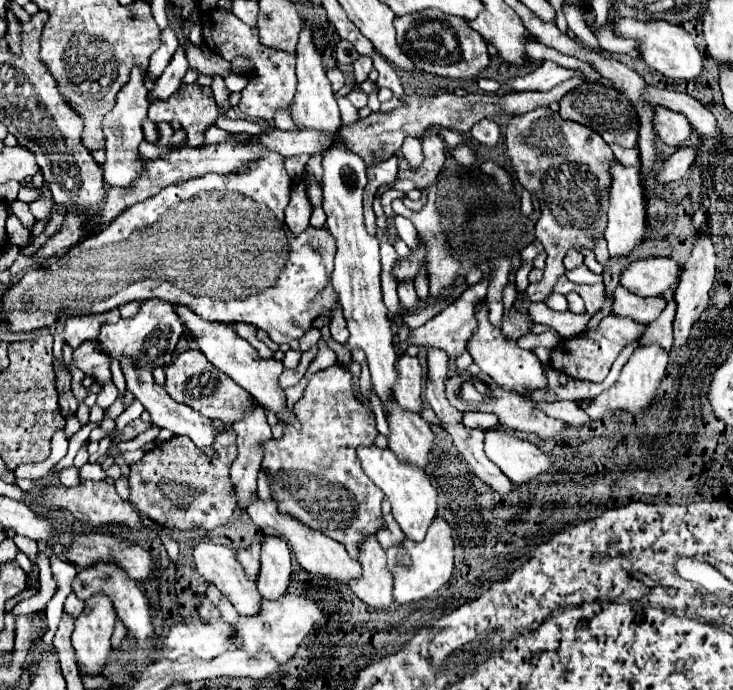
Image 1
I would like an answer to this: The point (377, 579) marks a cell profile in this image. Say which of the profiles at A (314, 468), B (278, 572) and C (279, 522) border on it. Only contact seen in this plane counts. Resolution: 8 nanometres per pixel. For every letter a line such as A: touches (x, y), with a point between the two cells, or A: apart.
A: touches (362, 542)
B: apart
C: touches (360, 572)

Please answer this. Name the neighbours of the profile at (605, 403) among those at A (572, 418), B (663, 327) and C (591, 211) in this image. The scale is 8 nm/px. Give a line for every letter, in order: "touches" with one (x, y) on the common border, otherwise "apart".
A: touches (585, 412)
B: touches (658, 343)
C: apart

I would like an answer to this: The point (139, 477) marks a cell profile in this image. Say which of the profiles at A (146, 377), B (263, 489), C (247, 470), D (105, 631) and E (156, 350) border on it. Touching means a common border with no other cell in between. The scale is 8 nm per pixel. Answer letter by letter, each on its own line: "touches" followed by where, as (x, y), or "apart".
A: touches (198, 446)
B: apart
C: touches (231, 465)
D: apart
E: apart

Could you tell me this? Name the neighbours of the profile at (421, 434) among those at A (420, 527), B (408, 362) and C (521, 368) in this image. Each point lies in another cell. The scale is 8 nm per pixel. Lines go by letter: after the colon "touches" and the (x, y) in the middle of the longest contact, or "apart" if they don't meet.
A: touches (404, 461)
B: touches (404, 408)
C: apart

